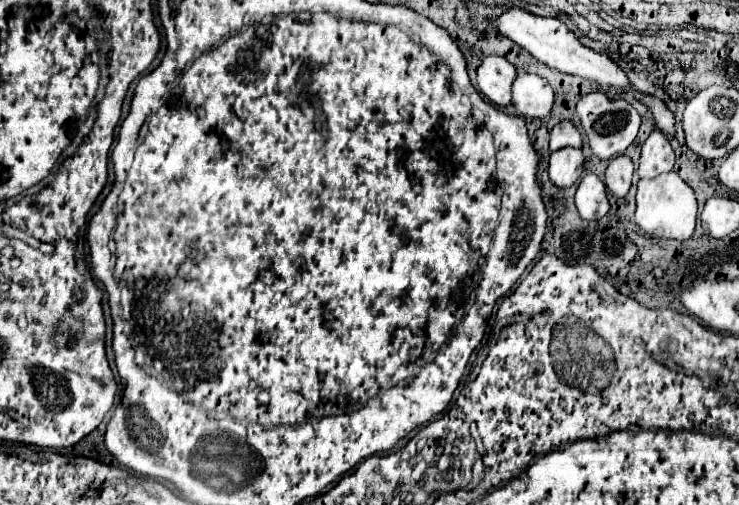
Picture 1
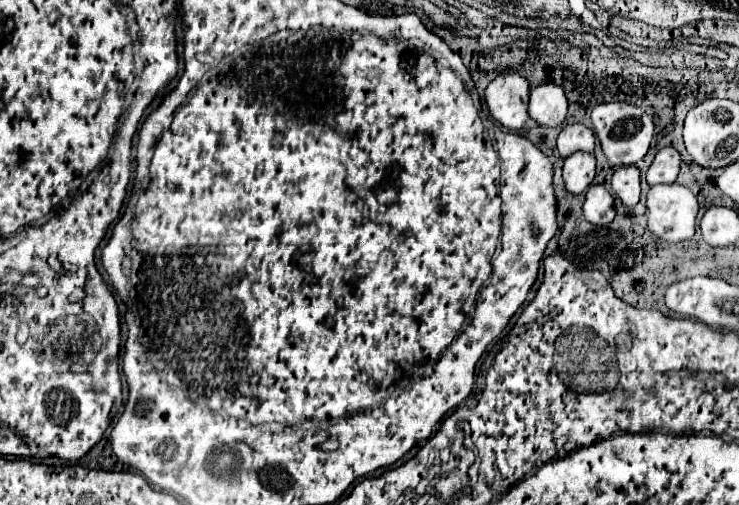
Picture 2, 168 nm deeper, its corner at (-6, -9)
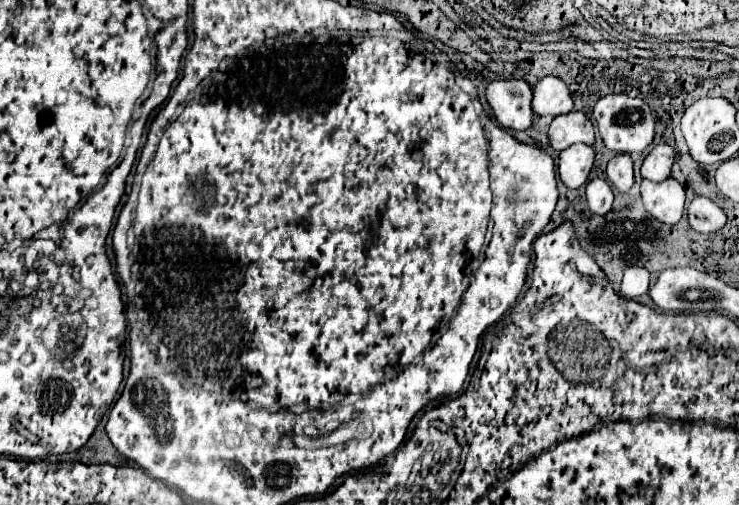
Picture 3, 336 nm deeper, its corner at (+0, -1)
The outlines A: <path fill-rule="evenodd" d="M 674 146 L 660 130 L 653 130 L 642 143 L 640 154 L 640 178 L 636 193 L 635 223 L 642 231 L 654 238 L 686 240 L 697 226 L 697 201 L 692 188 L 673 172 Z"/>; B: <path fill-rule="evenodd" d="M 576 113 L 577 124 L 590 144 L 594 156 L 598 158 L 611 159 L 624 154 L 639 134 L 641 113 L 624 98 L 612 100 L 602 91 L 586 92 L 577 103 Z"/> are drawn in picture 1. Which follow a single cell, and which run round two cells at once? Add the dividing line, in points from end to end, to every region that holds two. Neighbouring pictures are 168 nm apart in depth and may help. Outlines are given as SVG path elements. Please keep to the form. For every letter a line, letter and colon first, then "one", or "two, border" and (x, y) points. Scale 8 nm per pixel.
A: two, border (672, 171), (665, 171), (650, 178), (641, 178)
B: one

